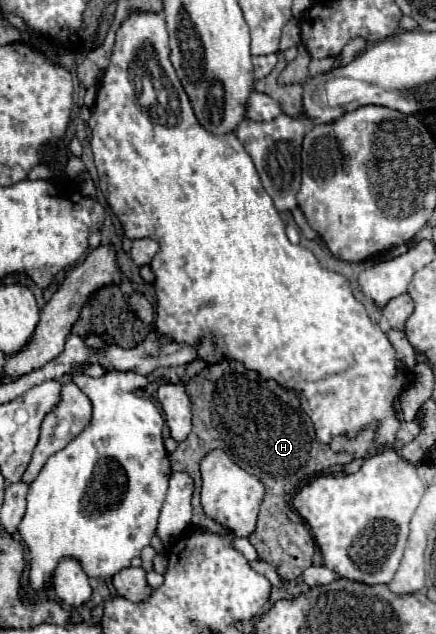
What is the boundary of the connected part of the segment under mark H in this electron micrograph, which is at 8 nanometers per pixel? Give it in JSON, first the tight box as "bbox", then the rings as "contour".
{"bbox":[169,361,353,579],"contour":[[[221,361],[207,365],[197,377],[187,383],[187,393],[193,409],[193,429],[177,451],[169,455],[173,471],[185,471],[195,481],[193,491],[193,523],[205,527],[211,533],[227,535],[227,527],[209,519],[199,505],[201,477],[199,461],[213,449],[225,449],[231,459],[245,471],[259,475],[267,493],[261,503],[257,529],[247,537],[257,549],[259,561],[273,565],[283,579],[297,579],[303,569],[311,565],[316,545],[309,529],[293,523],[285,515],[287,495],[305,479],[317,477],[323,469],[339,463],[353,461],[347,453],[333,453],[329,445],[315,441],[311,419],[299,405],[295,391],[287,391],[275,381],[263,381],[255,371],[245,369],[239,361]]]}

